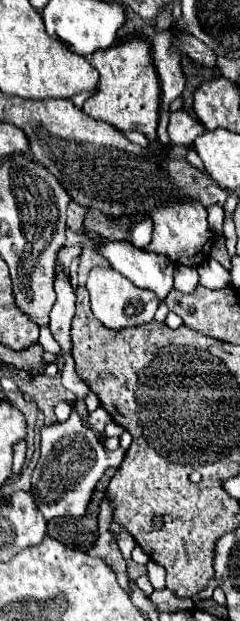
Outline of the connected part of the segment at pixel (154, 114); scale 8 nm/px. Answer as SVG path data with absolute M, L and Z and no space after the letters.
M133 36L125 42L113 44L111 48L97 50L89 56L91 66L99 72L97 94L85 100L83 112L95 120L105 120L121 132L137 130L147 136L149 149L155 154L162 153L162 146L157 140L157 120L161 108L161 84L153 66L151 42L143 36Z

